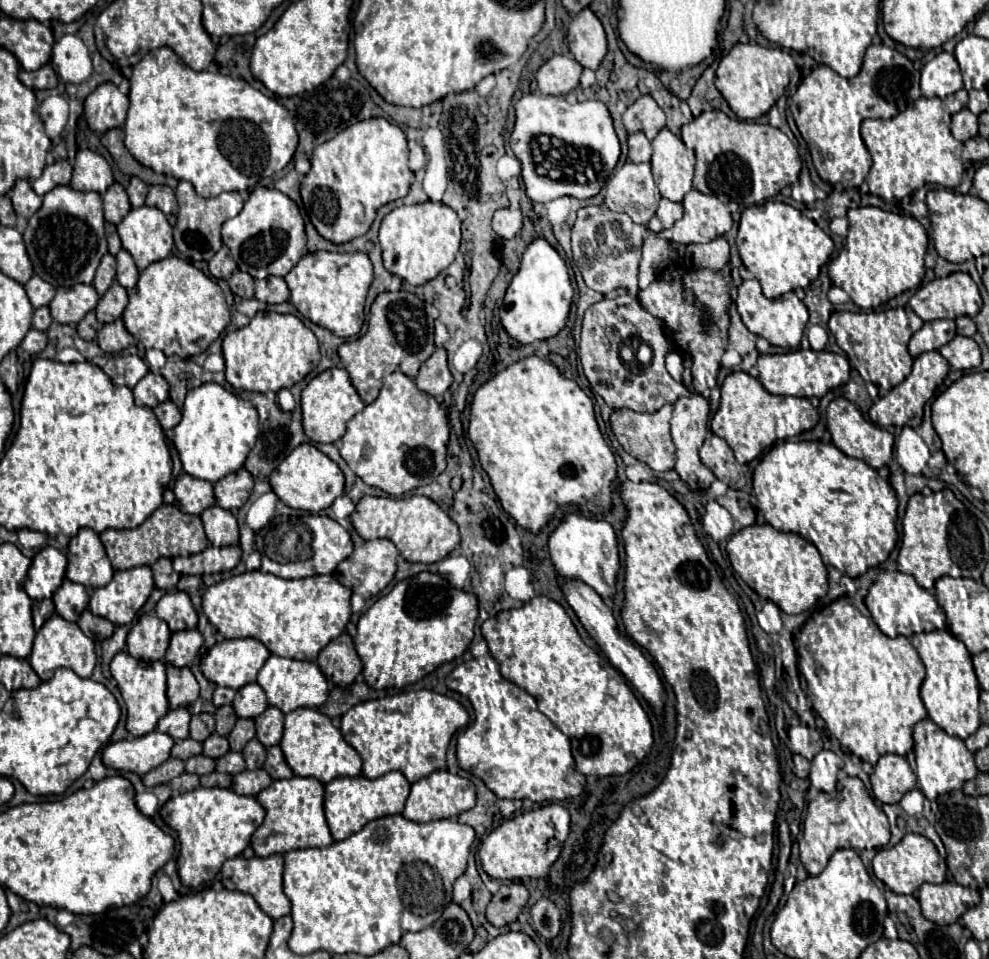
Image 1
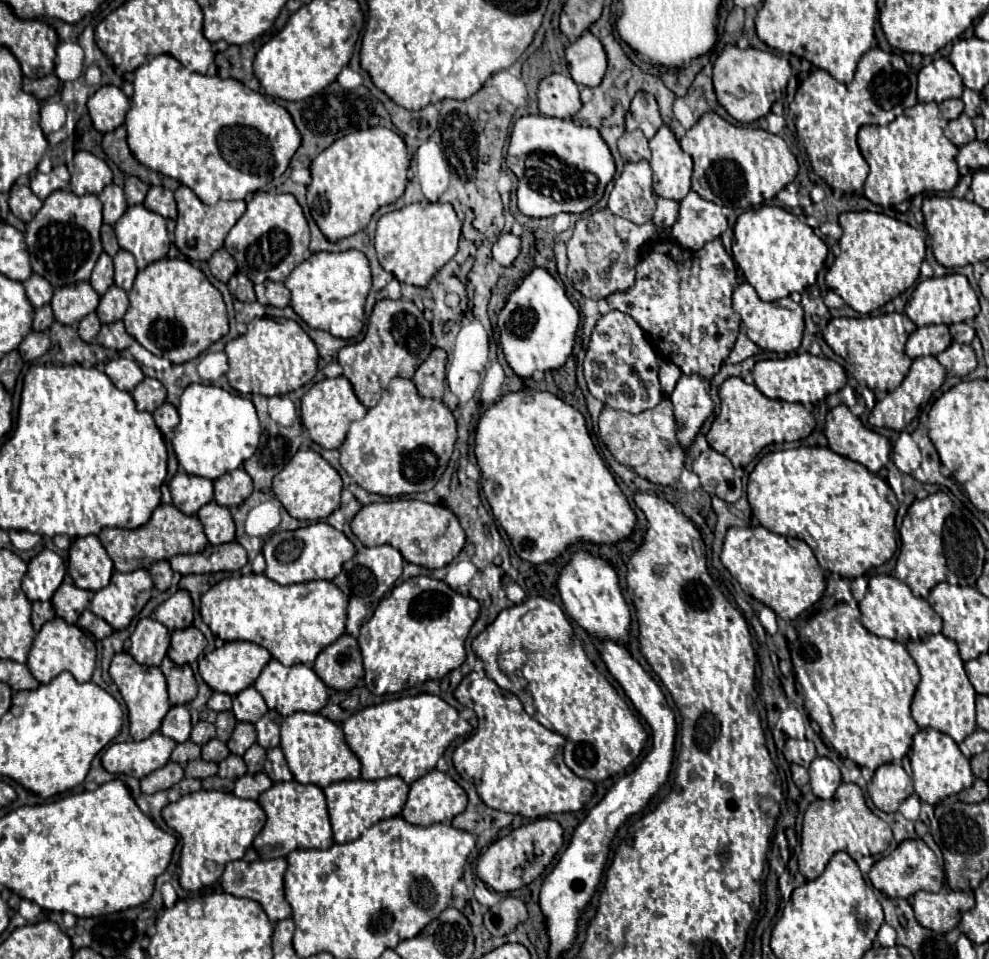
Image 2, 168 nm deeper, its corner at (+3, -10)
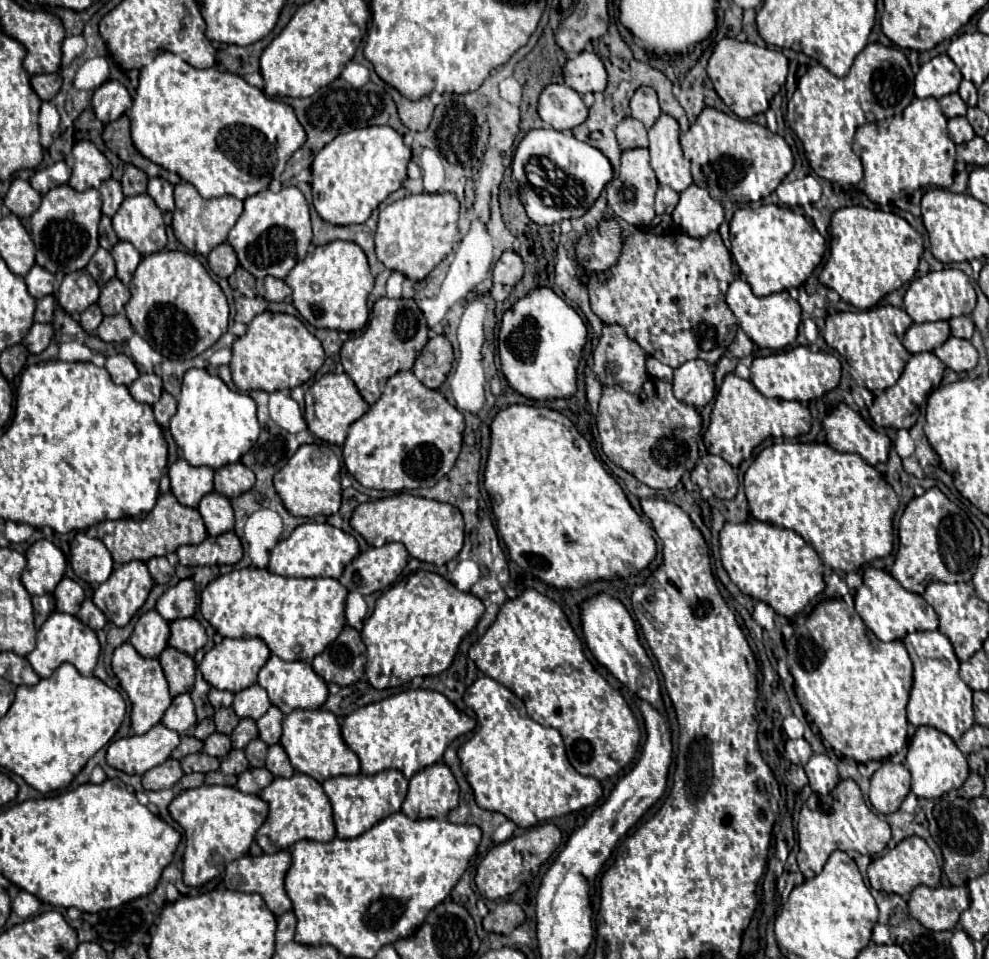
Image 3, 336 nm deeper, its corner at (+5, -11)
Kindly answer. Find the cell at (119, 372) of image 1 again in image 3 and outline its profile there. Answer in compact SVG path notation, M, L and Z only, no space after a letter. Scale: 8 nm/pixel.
M118 353L118 355L112 355L112 357L108 357L106 359L106 369L108 369L108 373L110 373L110 377L112 377L112 381L114 383L118 383L118 385L130 385L130 383L134 383L134 379L138 379L138 367L134 365L134 361L132 359L128 359L126 355L122 355L122 353Z

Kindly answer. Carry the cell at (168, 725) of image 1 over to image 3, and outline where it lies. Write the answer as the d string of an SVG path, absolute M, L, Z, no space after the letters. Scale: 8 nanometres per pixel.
M184 693L172 699L172 705L162 717L162 725L170 727L172 731L178 731L178 735L186 735L196 725L196 715L194 715L190 693Z

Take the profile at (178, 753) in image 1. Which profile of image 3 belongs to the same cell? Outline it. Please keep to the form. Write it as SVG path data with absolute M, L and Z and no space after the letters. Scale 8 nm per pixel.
M184 735L182 737L182 743L172 751L172 757L174 759L182 759L182 757L186 757L186 755L190 755L190 753L198 753L200 749L202 749L202 741L198 741L196 737L190 737L190 735Z

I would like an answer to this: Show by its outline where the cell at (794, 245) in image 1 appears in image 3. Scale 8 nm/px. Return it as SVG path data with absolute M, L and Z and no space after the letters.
M778 205L738 209L730 221L730 253L756 297L800 287L822 261L826 243L804 215Z

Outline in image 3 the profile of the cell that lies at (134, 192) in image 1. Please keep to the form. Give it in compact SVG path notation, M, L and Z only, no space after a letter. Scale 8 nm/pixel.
M128 165L124 175L122 175L122 191L126 197L134 197L134 195L142 195L146 193L146 185L148 185L148 177L146 173L142 173L140 169L136 169L134 165Z

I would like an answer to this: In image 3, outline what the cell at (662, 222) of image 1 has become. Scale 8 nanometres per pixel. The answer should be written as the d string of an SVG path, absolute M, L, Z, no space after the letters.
M660 185L656 191L656 213L670 215L678 203L678 193L666 185Z

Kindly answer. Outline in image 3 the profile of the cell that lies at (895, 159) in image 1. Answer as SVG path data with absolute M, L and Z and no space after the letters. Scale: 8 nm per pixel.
M934 97L928 99L914 99L902 113L902 117L892 117L876 123L866 123L856 129L854 147L862 147L858 151L862 165L864 165L864 179L860 189L866 197L876 203L878 207L890 207L894 201L912 195L916 189L930 189L930 187L950 187L954 181L954 161L956 161L956 145L948 137L948 117L942 115L940 105Z

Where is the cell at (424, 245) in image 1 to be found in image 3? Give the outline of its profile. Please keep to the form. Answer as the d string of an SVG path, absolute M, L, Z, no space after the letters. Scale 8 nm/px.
M452 193L408 195L408 197L400 199L400 201L390 203L388 207L384 207L380 211L378 229L376 229L376 235L374 235L378 261L382 261L386 269L402 271L402 275L406 275L412 281L422 281L454 249L456 235L458 235L458 207L460 207L458 199Z

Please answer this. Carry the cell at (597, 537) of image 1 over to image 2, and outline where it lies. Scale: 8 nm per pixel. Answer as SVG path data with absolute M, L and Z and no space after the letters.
M576 552L570 564L558 578L558 590L562 592L562 602L566 612L598 642L612 640L620 646L628 644L630 638L630 608L620 592L614 568L600 556L588 552Z

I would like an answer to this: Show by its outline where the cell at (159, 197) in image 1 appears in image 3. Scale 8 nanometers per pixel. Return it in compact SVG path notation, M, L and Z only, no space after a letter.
M154 177L148 183L148 195L156 201L160 211L174 211L174 197L172 197L172 185L166 179Z

